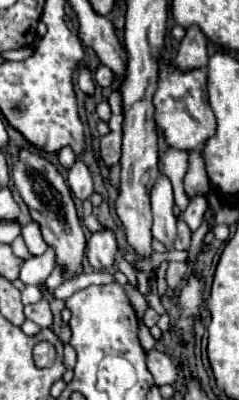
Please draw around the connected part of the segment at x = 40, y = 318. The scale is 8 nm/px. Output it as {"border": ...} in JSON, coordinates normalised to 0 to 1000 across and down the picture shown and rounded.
{"border":[[[167,750],[151,760],[117,760],[100,770],[100,785],[117,800],[151,805],[159,815],[218,815],[218,780],[209,780],[209,765],[201,765],[201,750]]]}

